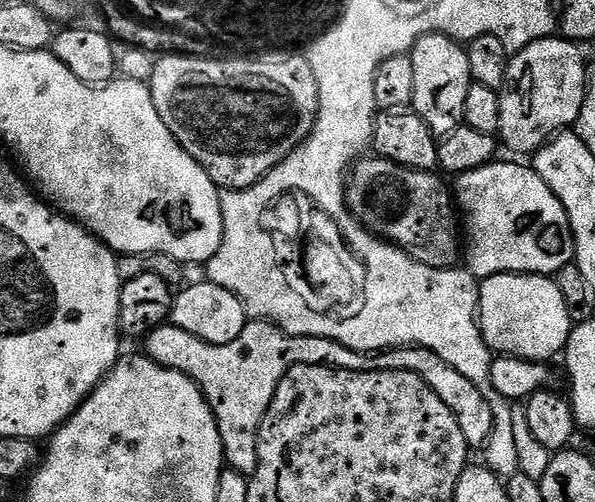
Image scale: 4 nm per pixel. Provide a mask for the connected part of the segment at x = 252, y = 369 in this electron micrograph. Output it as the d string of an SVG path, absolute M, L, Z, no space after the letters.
M257 320L247 321L244 332L240 332L232 344L213 346L192 336L192 332L184 332L179 326L163 324L146 335L144 345L147 358L164 368L186 374L198 385L216 416L225 465L247 476L256 472L260 424L272 404L280 380L284 380L293 366L328 366L332 370L352 372L412 372L420 376L420 380L424 380L448 408L452 408L452 416L456 416L456 424L460 424L460 432L464 432L467 447L485 447L492 432L492 408L488 408L488 400L484 400L480 388L476 388L472 380L460 376L456 368L444 364L436 352L423 346L400 346L381 352L349 350L336 340L286 334L279 326Z

